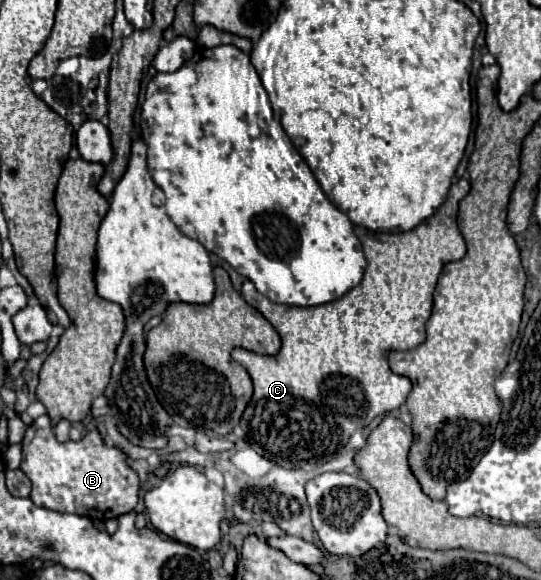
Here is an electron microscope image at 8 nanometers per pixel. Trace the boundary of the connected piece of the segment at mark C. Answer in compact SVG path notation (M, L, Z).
M456 180L450 186L448 198L438 208L438 212L408 232L384 234L356 226L354 232L360 238L366 256L364 278L360 288L356 286L334 302L308 308L284 306L270 302L264 294L258 294L250 280L242 284L240 292L244 300L262 312L262 316L276 328L282 338L282 348L275 356L259 355L244 348L232 350L232 358L242 364L248 374L252 372L254 396L240 418L240 428L244 430L244 438L252 450L282 468L298 468L302 462L328 462L334 458L334 452L346 446L354 430L368 426L376 416L396 410L404 404L412 384L408 378L396 376L388 370L388 352L416 348L426 340L424 326L432 312L432 294L438 274L444 268L442 258L462 258L466 254L464 238L456 226L456 214L458 202L468 194L468 190L468 180Z

